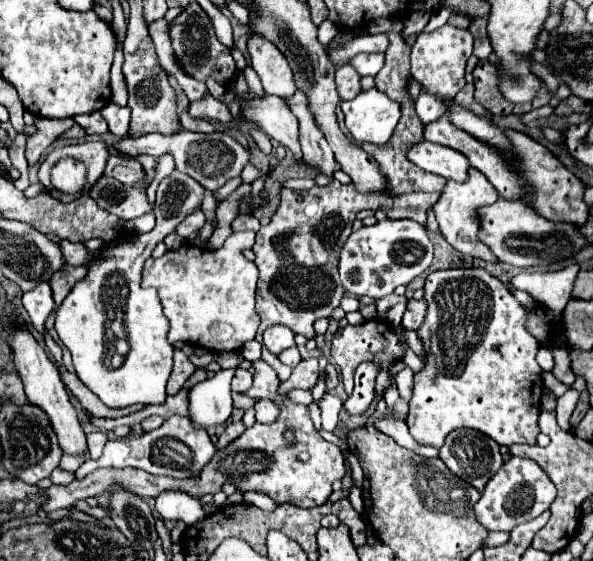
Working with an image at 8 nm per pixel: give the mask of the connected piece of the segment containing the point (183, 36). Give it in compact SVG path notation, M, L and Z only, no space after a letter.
M189 1L185 11L169 25L169 35L173 41L177 61L185 69L185 73L189 73L191 77L195 77L199 81L205 81L207 77L215 77L221 85L227 85L231 81L233 73L237 71L235 61L233 61L229 49L219 43L209 17L195 1Z

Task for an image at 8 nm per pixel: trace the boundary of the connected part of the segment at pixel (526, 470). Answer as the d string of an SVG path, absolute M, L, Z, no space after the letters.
M509 457L501 471L497 471L481 491L481 499L475 503L475 515L487 531L511 533L517 525L527 523L547 511L555 501L555 495L555 485L551 479L547 479L547 475L543 475L541 467L537 467L531 459Z

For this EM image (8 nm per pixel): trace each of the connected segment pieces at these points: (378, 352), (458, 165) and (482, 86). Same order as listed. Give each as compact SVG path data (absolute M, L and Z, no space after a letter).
M371 319L371 321L357 325L357 327L347 325L347 327L339 329L331 339L331 357L335 359L335 363L341 369L341 379L343 379L347 395L351 395L351 391L353 391L353 373L359 363L373 361L373 363L379 363L381 367L389 367L393 361L401 359L401 355L403 355L401 341L395 335L391 323L383 321L383 319Z
M421 141L409 149L407 157L411 163L421 167L423 171L429 171L429 173L435 173L435 175L441 175L445 179L453 179L459 183L467 179L469 163L467 159L463 159L463 155L459 155L459 151L451 147Z
M479 61L477 67L473 69L475 101L479 101L489 111L489 115L493 115L493 117L511 115L511 113L513 115L523 115L527 111L533 111L533 109L549 103L549 93L547 93L545 85L543 85L543 91L539 91L539 95L531 103L523 103L523 105L507 103L507 99L503 99L503 95L499 95L499 83L497 83L495 67L497 67L495 63Z

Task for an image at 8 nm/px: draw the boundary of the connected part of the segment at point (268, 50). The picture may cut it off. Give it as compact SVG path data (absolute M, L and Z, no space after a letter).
M253 35L249 39L249 53L251 53L251 67L259 75L267 95L289 99L297 91L293 71L285 55L281 55L281 51L271 41Z

